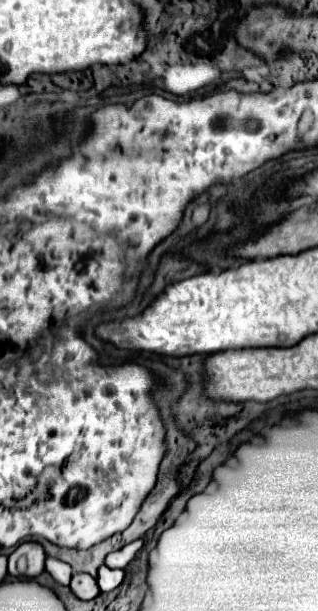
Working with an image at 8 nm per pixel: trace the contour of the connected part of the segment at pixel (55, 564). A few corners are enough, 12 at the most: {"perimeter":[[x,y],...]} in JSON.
{"perimeter":[[47,557],[45,571],[57,583],[69,585],[71,571],[69,565]]}

